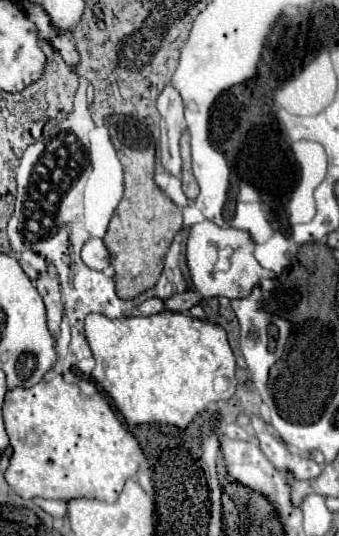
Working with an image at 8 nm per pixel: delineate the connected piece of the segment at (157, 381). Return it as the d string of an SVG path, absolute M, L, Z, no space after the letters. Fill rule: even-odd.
M89 313L85 319L85 337L95 357L91 379L113 399L119 413L129 425L169 423L185 429L195 415L203 413L209 403L231 399L237 387L235 355L227 343L225 329L207 321L193 319L185 313L157 313L149 317L109 319L101 313Z

